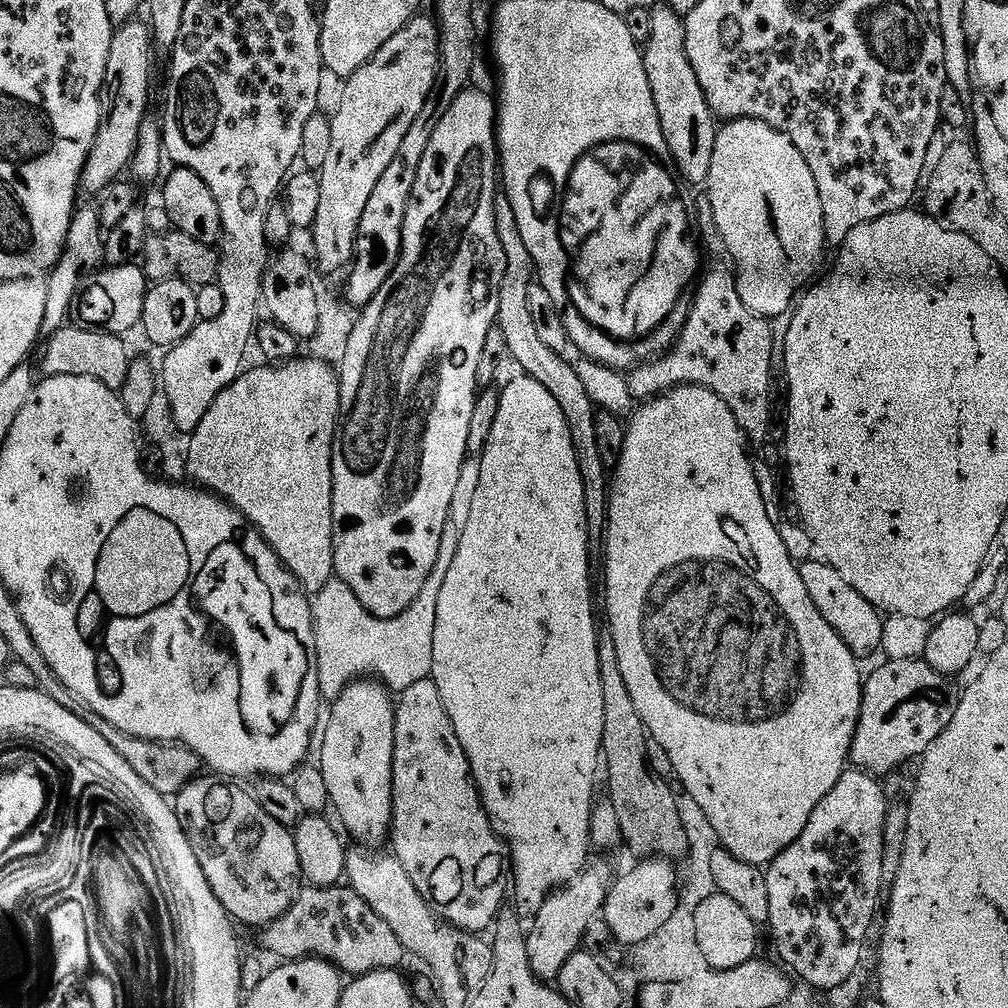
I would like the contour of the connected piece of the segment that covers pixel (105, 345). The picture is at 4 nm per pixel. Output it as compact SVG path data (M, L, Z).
M65 326L49 335L43 344L44 353L40 356L41 369L39 368L39 371L41 373L44 371L45 377L81 376L82 378L94 378L98 382L102 382L102 386L117 393L126 382L127 372L133 363L128 357L129 345L126 343L125 337L115 336L109 332L99 332L79 326L73 326L73 328Z

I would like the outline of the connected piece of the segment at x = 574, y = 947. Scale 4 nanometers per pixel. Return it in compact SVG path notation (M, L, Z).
M589 863L571 882L548 896L535 916L531 917L530 927L526 932L526 954L530 958L534 974L541 982L555 981L562 966L570 962L574 953L581 951L583 944L580 943L583 940L585 943L593 922L604 911L604 903L612 888L613 879L614 872L606 865Z

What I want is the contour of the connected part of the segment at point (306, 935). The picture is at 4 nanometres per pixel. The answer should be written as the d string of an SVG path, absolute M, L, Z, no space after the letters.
M350 886L335 888L301 887L296 901L274 922L259 929L260 944L272 956L281 956L284 962L294 960L329 960L349 977L364 976L368 972L386 972L399 969L406 959L404 943L362 902Z

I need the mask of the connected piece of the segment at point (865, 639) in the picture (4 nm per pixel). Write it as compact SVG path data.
M823 559L803 561L799 570L802 583L805 584L814 606L818 606L818 614L822 614L822 618L830 622L834 634L838 634L838 638L842 638L842 642L850 646L854 655L857 658L865 658L864 656L870 655L871 652L879 653L885 621L882 613L873 604L866 602L866 598L862 598L862 594L858 594L858 590L854 590L854 586L850 586L850 582L846 582L846 578L842 578L838 570L825 564Z

